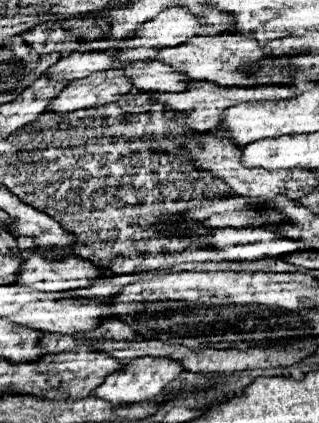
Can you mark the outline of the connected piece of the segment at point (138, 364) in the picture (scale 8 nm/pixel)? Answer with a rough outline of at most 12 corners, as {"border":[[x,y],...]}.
{"border":[[135,358],[95,388],[107,402],[143,402],[181,374],[171,358]]}

